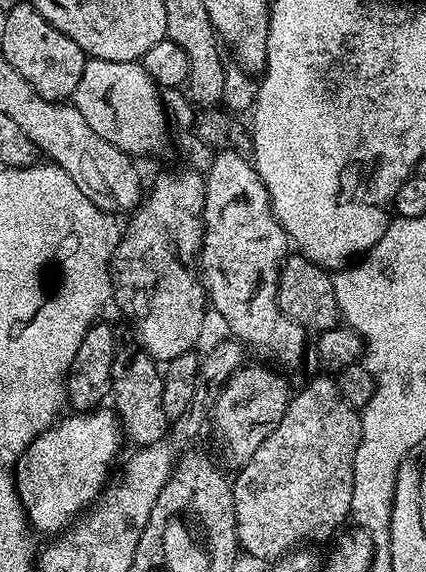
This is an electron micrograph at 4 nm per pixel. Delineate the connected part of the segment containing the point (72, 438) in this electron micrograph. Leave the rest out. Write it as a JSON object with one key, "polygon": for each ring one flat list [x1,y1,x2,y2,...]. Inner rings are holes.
{"polygon":[[111,407,71,415,46,429,21,454,16,465,16,492,28,513,29,525,37,533,64,532,89,505,100,499,120,448,121,426]]}

